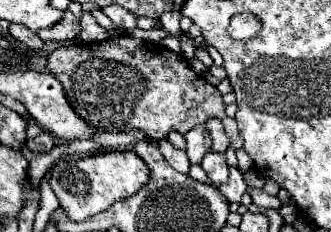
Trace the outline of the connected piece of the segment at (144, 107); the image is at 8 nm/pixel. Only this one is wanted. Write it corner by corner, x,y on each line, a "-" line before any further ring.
116,36
116,38
108,38
108,40
104,40
104,42
96,42
96,44
76,44
76,46
70,46
70,48
58,48
58,50
54,50
50,56
48,56
48,68
50,68
50,72
52,72
52,76
56,76
60,82
62,82
62,86
64,86
64,90
66,90
66,96
68,96
68,102
72,104
72,108
76,110
76,114
80,114
92,128
96,128
98,132
128,132
128,130
144,130
150,138
154,138
154,140
164,140
164,138
168,138
168,134
170,134
170,130
176,130
176,132
180,132
180,134
186,134
188,130
192,130
194,126
198,126
198,124
206,124
210,118
218,118
218,120
222,120
224,122
224,128
226,128
226,134
228,134
228,138
230,138
230,148
234,148
234,150
240,150
242,146
244,146
244,142
242,142
242,138
240,138
240,134
238,134
238,128
236,128
236,120
234,118
228,118
226,116
226,112
224,112
224,102
222,102
222,94
218,92
218,88
216,86
212,86
212,84
208,84
200,74
196,74
190,66
188,66
188,60
184,58
184,56
180,56
180,54
176,54
176,52
172,52
172,50
164,50
164,46
162,44
156,44
156,42
146,42
146,40
136,40
136,38
132,38
132,36

